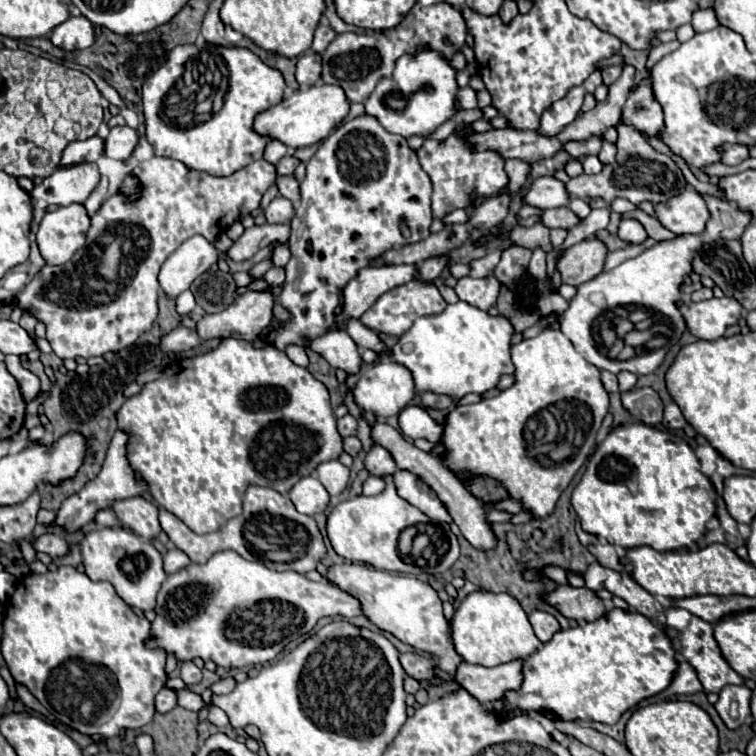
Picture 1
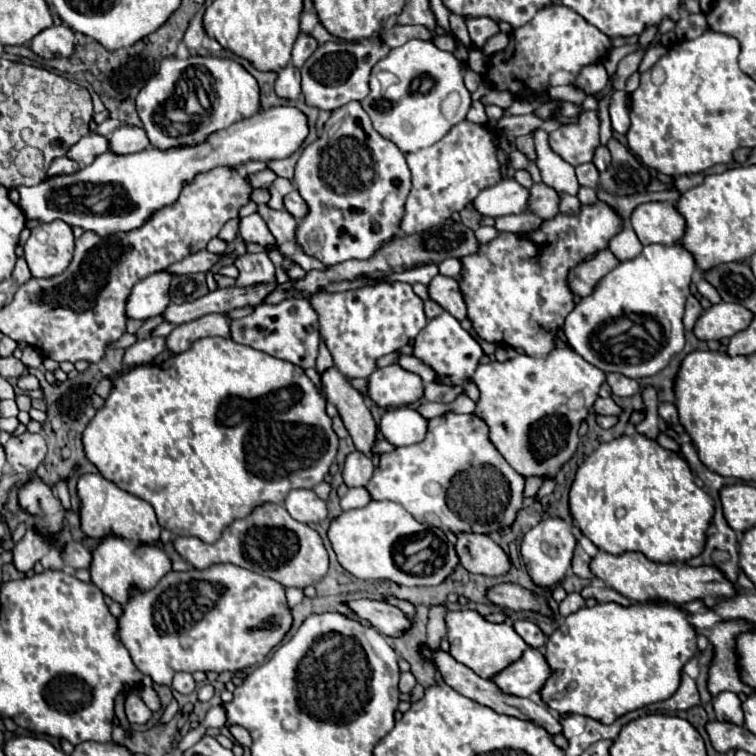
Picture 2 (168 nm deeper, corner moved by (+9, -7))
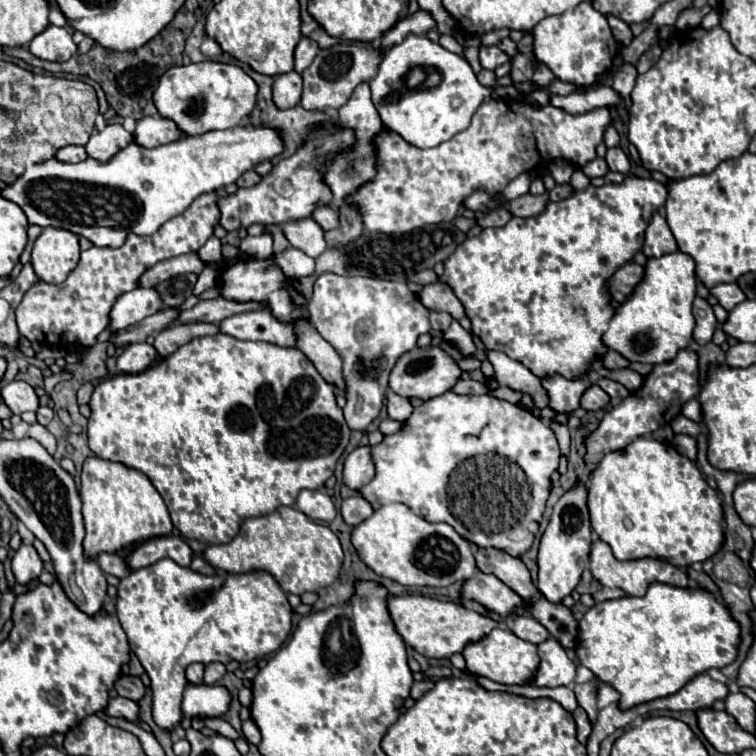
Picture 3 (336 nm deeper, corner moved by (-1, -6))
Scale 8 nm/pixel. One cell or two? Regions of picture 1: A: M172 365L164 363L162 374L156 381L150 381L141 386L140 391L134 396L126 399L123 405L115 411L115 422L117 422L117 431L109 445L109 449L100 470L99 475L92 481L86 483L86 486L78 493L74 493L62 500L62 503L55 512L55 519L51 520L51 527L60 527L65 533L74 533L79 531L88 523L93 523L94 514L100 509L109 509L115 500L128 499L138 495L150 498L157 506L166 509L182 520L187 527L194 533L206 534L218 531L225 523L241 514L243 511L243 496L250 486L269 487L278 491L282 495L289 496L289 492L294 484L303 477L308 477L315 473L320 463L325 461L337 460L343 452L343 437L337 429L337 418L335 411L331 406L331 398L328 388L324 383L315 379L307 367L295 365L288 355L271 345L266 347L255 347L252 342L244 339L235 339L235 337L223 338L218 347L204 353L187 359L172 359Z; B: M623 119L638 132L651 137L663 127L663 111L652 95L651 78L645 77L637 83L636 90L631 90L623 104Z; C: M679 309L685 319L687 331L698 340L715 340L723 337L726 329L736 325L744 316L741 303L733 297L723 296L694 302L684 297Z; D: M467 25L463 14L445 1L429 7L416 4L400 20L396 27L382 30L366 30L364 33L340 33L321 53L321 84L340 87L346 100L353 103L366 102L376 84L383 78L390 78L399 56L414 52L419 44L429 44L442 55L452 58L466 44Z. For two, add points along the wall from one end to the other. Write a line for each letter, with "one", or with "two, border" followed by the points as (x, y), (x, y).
A: two, border (117, 430), (121, 430), (126, 436), (125, 457), (133, 477), (145, 484), (150, 497)
B: one
C: one
D: one

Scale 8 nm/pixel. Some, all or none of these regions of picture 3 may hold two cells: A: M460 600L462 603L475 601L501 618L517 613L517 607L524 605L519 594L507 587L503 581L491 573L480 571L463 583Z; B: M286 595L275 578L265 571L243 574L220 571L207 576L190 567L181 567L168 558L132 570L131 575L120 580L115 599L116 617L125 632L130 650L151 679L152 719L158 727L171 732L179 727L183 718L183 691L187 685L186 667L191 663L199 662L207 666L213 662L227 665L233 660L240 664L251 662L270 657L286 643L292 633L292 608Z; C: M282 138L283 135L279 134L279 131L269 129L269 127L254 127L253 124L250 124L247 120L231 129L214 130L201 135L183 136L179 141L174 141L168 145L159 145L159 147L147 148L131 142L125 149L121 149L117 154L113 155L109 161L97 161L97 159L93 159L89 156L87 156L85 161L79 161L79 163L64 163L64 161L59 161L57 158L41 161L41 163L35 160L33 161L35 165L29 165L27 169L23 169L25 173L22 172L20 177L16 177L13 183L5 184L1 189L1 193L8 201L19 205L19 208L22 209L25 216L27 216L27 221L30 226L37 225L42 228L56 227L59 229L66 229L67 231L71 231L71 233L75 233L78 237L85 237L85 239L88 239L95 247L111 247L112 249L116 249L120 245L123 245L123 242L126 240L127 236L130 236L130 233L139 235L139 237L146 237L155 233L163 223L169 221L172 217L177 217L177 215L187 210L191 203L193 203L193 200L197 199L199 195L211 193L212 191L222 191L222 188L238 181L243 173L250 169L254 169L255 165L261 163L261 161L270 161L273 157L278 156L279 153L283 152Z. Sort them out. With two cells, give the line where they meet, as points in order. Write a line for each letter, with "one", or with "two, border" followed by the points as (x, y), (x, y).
A: one
B: one
C: one

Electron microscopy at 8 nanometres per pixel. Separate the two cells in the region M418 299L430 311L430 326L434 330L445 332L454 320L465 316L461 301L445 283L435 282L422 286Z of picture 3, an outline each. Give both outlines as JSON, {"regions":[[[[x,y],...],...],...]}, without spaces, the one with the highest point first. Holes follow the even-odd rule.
{"regions":[[[[435,282],[422,286],[418,299],[427,310],[449,313],[453,320],[459,320],[465,316],[465,308],[461,301],[445,283]]],[[[430,311],[430,326],[437,331],[445,332],[454,321],[453,317],[446,312]]]]}

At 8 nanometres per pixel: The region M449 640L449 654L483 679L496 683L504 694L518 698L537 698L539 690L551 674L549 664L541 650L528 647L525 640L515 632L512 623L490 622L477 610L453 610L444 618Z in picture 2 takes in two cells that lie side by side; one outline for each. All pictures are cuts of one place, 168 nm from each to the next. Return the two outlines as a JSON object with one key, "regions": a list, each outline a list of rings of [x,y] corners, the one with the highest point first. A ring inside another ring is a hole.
{"regions":[[[[453,610],[446,613],[444,618],[449,640],[449,654],[460,664],[464,664],[483,679],[490,679],[495,674],[507,668],[509,664],[519,660],[528,647],[525,640],[515,632],[512,623],[490,622],[477,610]]],[[[527,647],[519,660],[512,662],[490,678],[504,694],[518,698],[537,698],[539,690],[551,674],[541,650]]]]}

